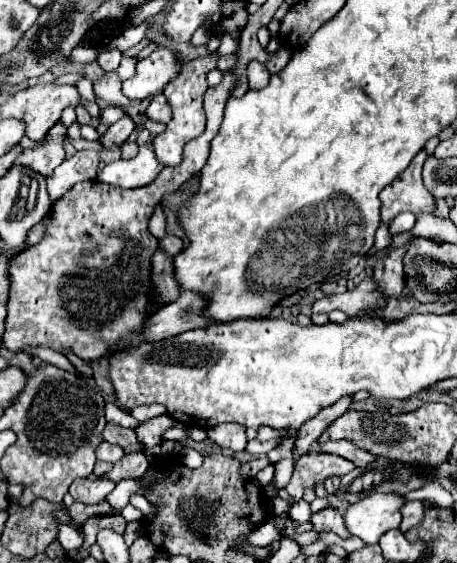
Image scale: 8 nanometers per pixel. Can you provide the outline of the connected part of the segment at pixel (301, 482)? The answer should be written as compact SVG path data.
M306 452L296 460L292 480L284 488L295 502L302 496L302 492L314 484L322 484L330 476L342 478L344 474L352 472L354 464L346 458L336 454L322 454L322 452Z

